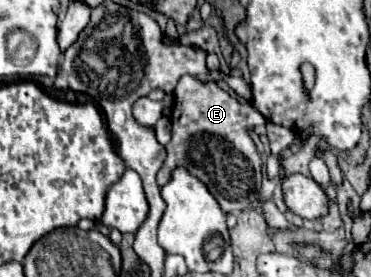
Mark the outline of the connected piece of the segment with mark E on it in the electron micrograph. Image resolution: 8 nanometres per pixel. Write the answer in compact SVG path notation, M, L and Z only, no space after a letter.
M182 76L174 90L174 108L172 108L172 140L166 144L168 156L158 172L158 184L164 186L176 168L184 168L192 176L196 176L202 184L206 184L208 192L218 200L220 208L224 212L236 212L244 210L258 198L258 190L262 184L262 172L260 172L260 156L256 152L256 146L248 134L248 128L256 124L266 124L266 118L258 114L250 104L240 104L234 96L230 96L226 90L222 90L216 82L200 82L194 76Z

